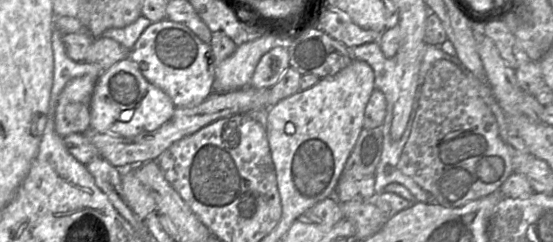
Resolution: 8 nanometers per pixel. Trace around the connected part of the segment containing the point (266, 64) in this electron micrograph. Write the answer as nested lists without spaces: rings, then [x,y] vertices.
[[[275,47],[261,57],[249,86],[255,89],[272,88],[289,67],[287,47]]]

